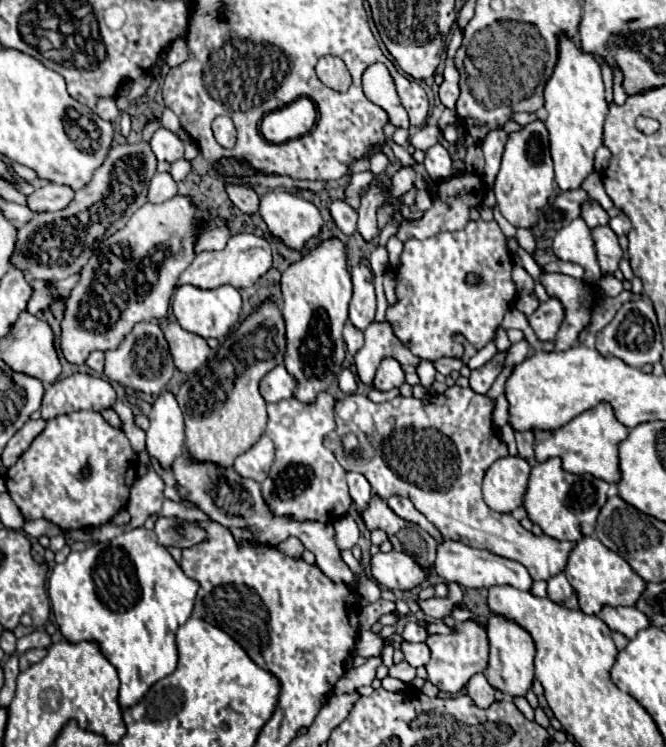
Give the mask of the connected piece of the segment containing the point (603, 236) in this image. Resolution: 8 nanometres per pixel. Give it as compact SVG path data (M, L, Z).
M599 226L593 232L593 240L597 246L597 258L603 272L615 272L623 258L623 250L617 242L615 232L609 226Z

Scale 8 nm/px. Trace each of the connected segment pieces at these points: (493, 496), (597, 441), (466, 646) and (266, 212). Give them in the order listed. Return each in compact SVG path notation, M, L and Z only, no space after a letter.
M505 456L495 460L485 472L483 498L495 512L513 512L523 504L531 466L519 456Z
M607 402L585 410L575 416L569 424L553 432L535 432L535 460L545 462L547 458L561 458L563 470L571 474L591 474L609 484L617 484L621 480L617 446L629 436L629 428L625 428L613 414L613 408Z
M459 622L455 624L455 634L449 634L449 636L433 634L427 638L425 644L431 650L431 660L425 666L429 674L429 682L433 682L443 692L449 692L449 694L459 692L473 674L483 672L487 668L487 658L489 658L487 634L475 622Z
M289 192L265 194L261 198L259 214L269 232L291 250L301 250L305 242L319 236L323 228L319 210L309 200Z

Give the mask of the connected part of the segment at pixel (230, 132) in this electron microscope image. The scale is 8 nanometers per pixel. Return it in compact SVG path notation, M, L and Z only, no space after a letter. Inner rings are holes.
M217 116L213 120L213 134L215 134L215 140L223 148L235 146L235 126L233 126L233 120L229 116Z

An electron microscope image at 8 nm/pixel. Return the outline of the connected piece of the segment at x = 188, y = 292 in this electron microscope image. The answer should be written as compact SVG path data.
M179 286L175 290L173 302L171 302L173 314L183 330L199 334L203 338L225 338L231 330L231 326L241 316L241 294L233 286L221 286L215 290L201 290L195 286Z

